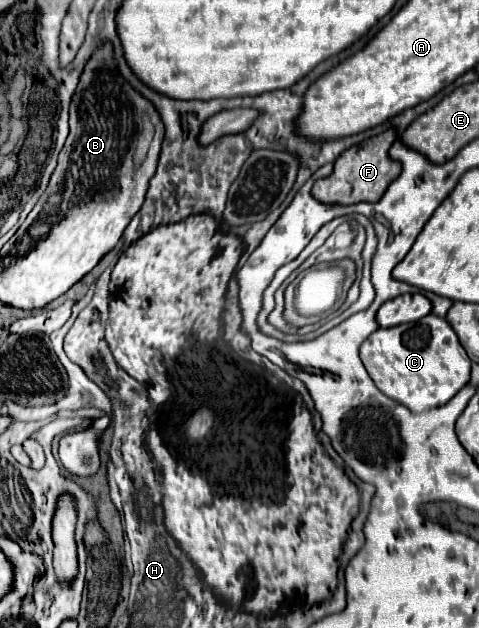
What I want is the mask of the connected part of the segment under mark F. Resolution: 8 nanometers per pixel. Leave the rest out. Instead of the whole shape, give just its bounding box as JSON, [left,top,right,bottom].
[311,130,401,204]

